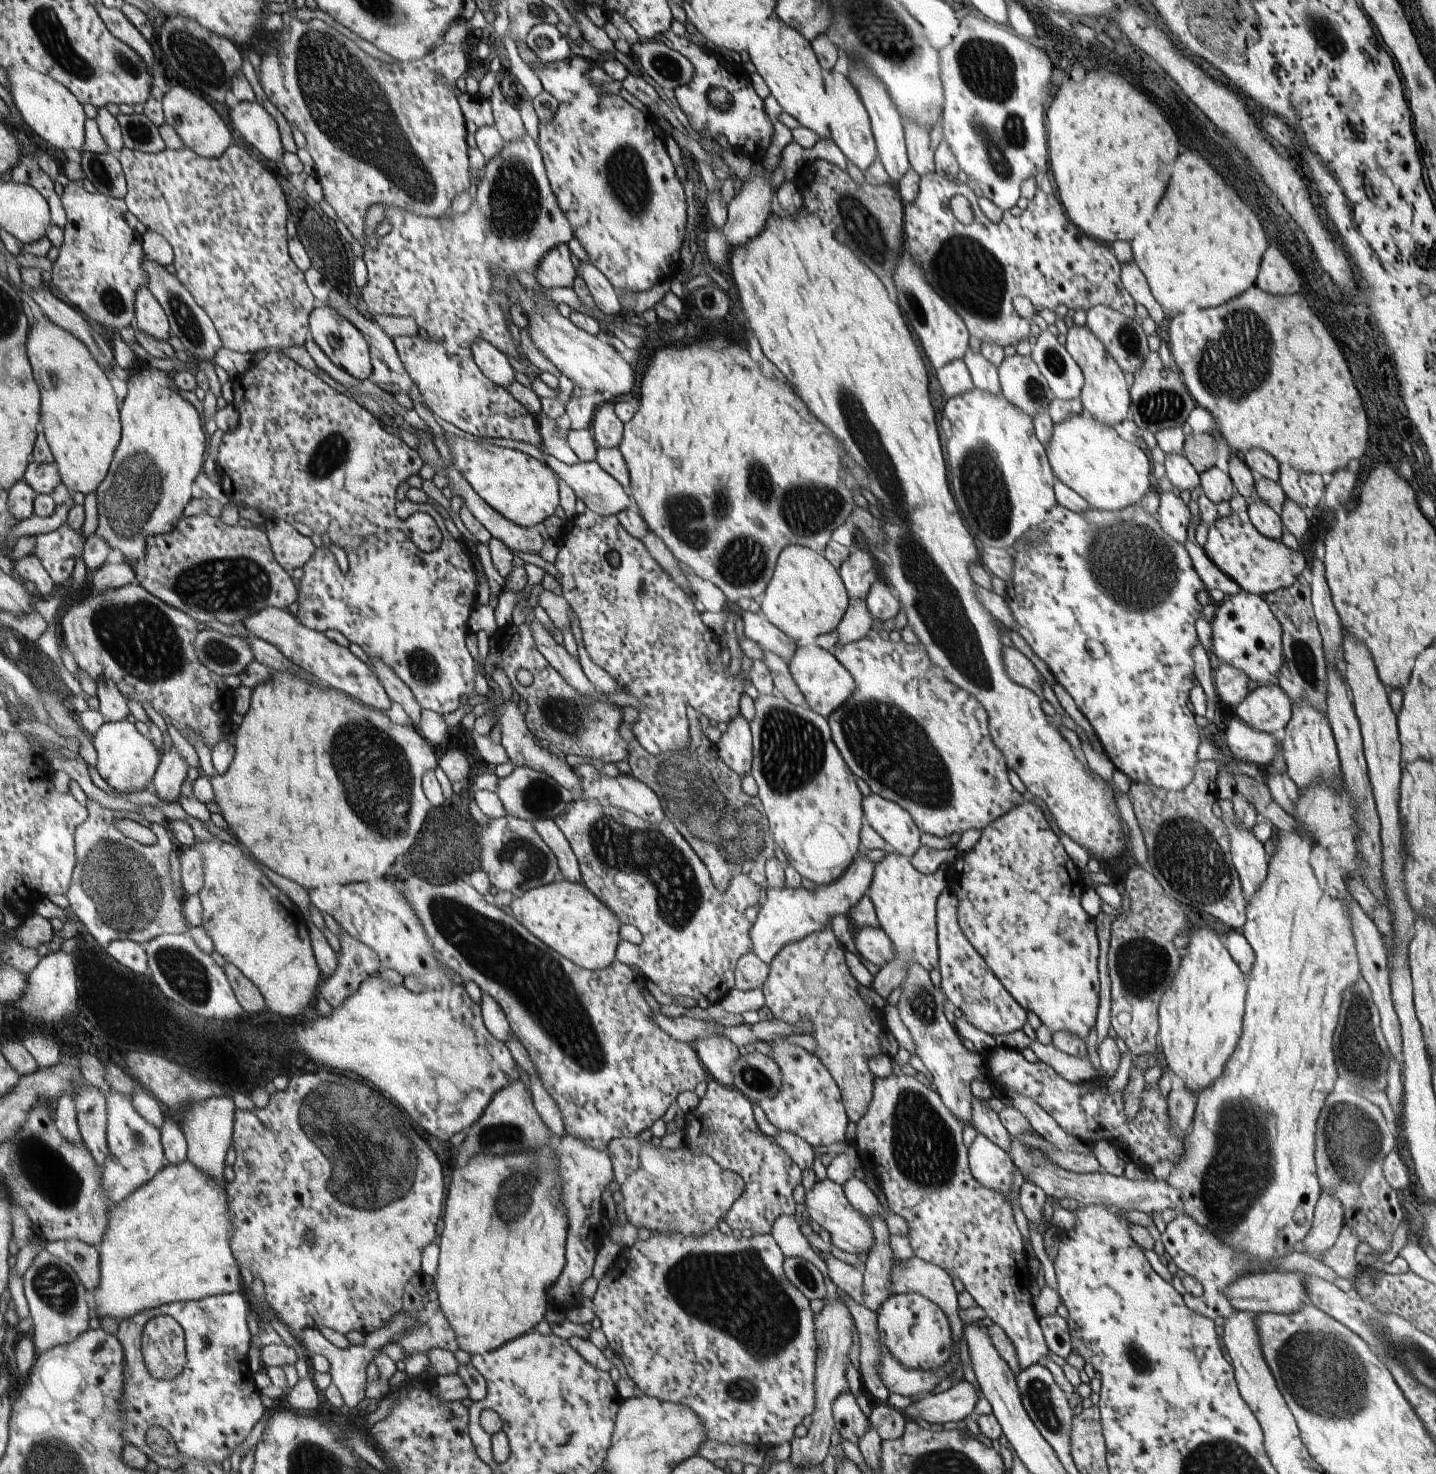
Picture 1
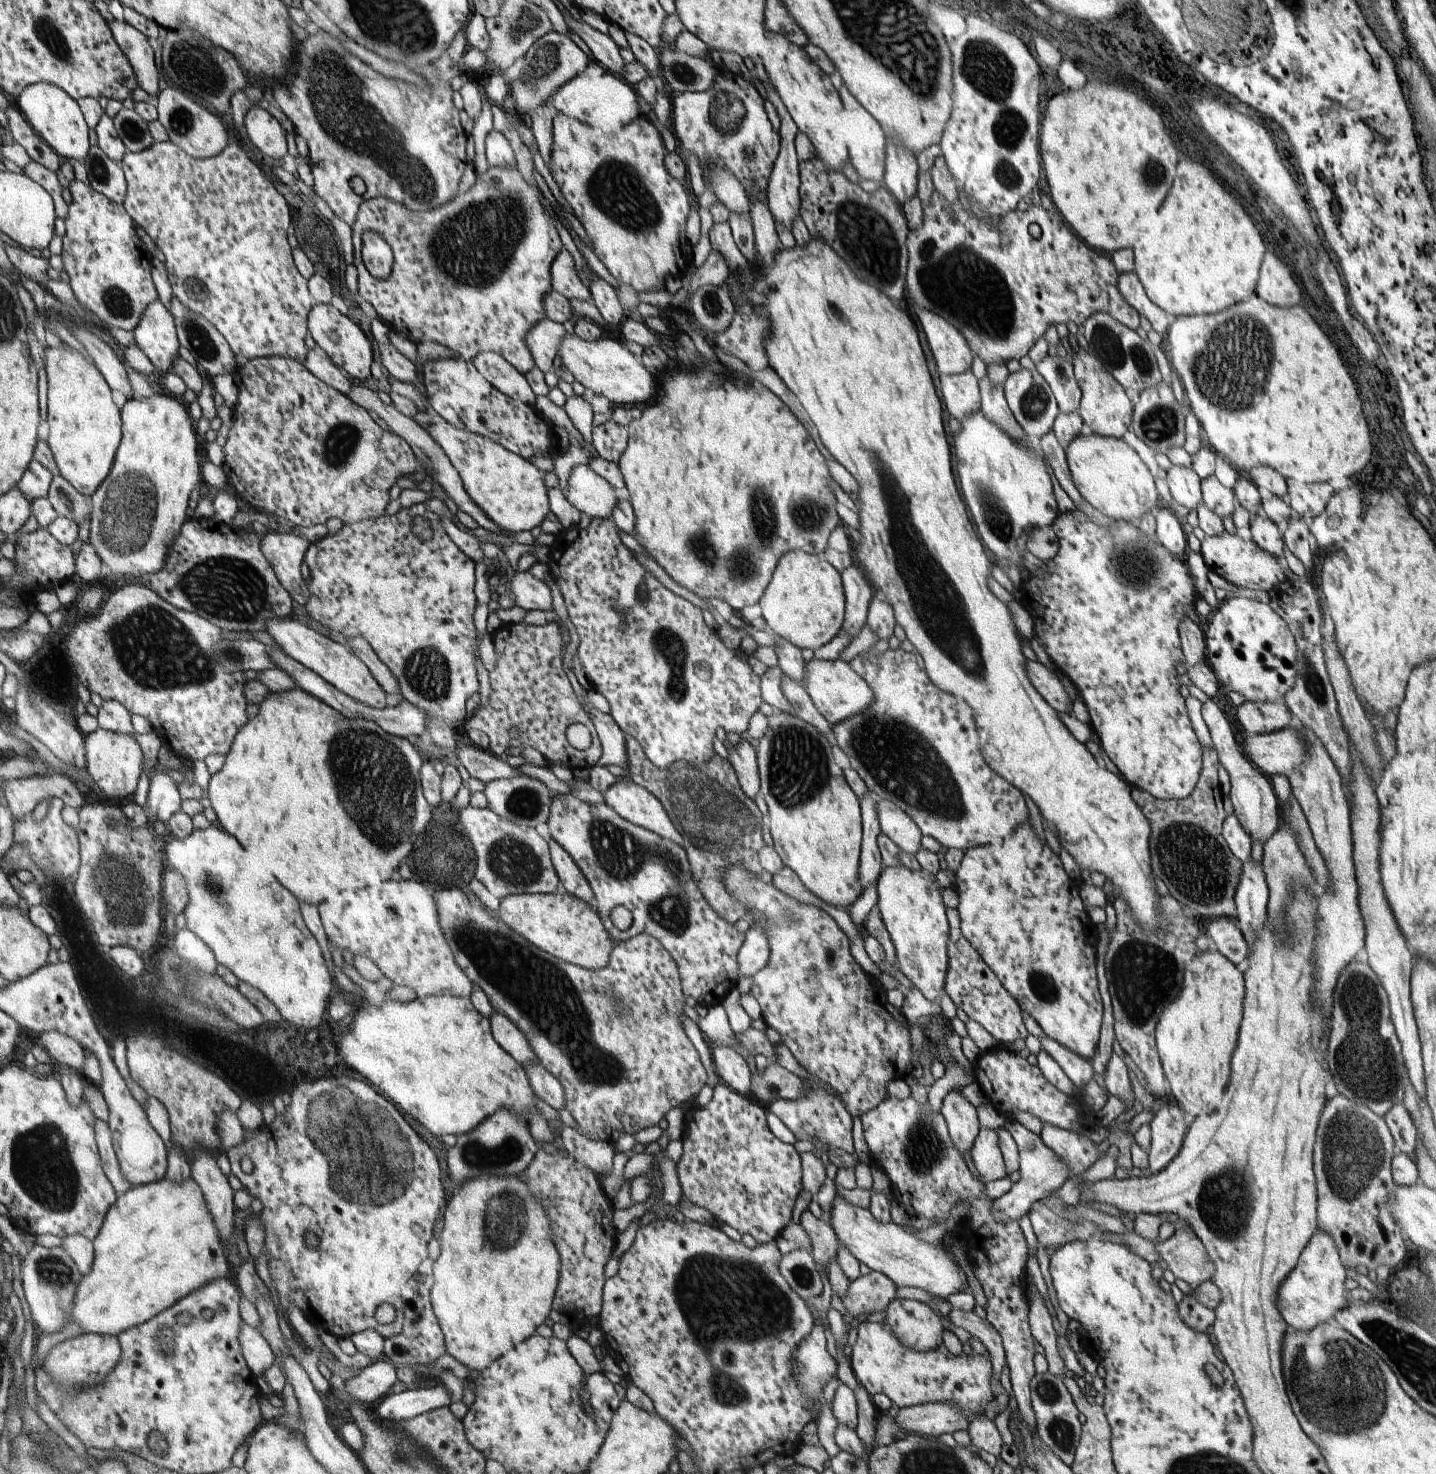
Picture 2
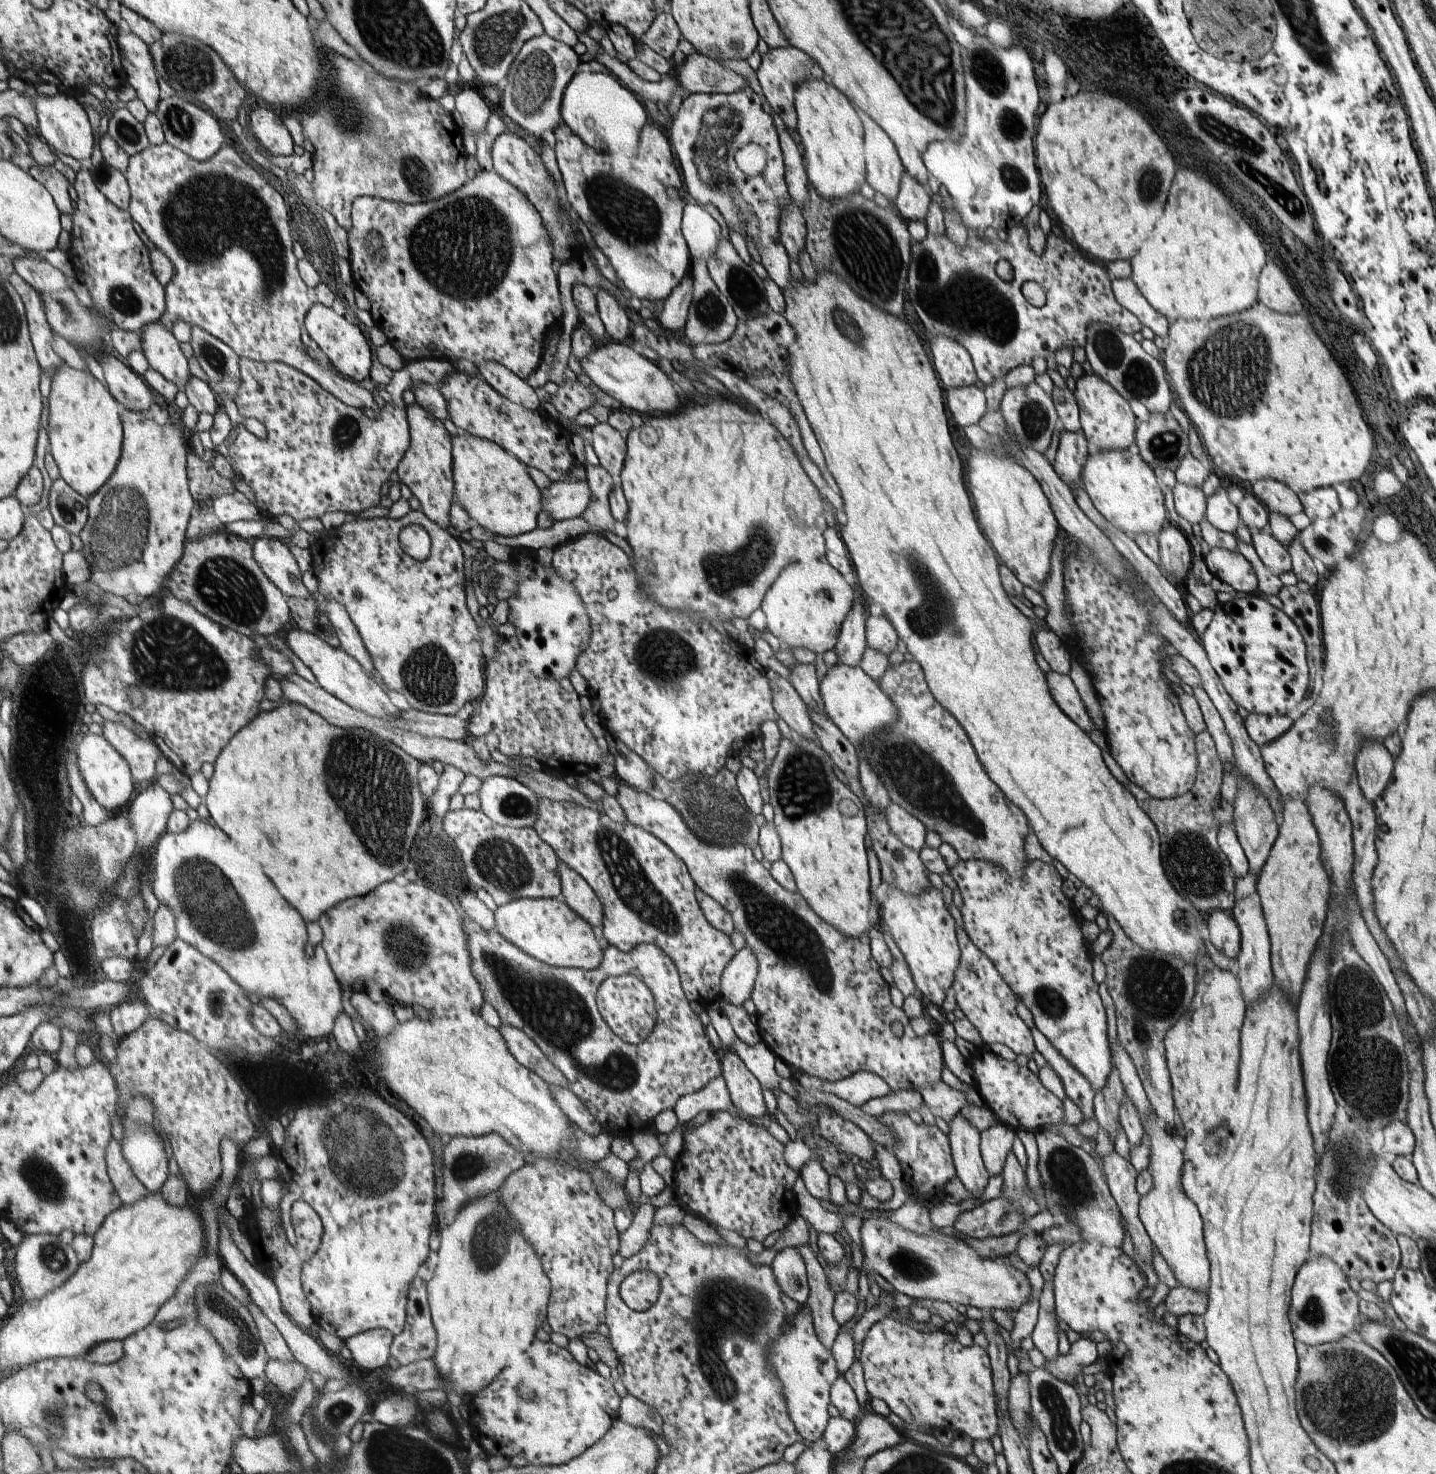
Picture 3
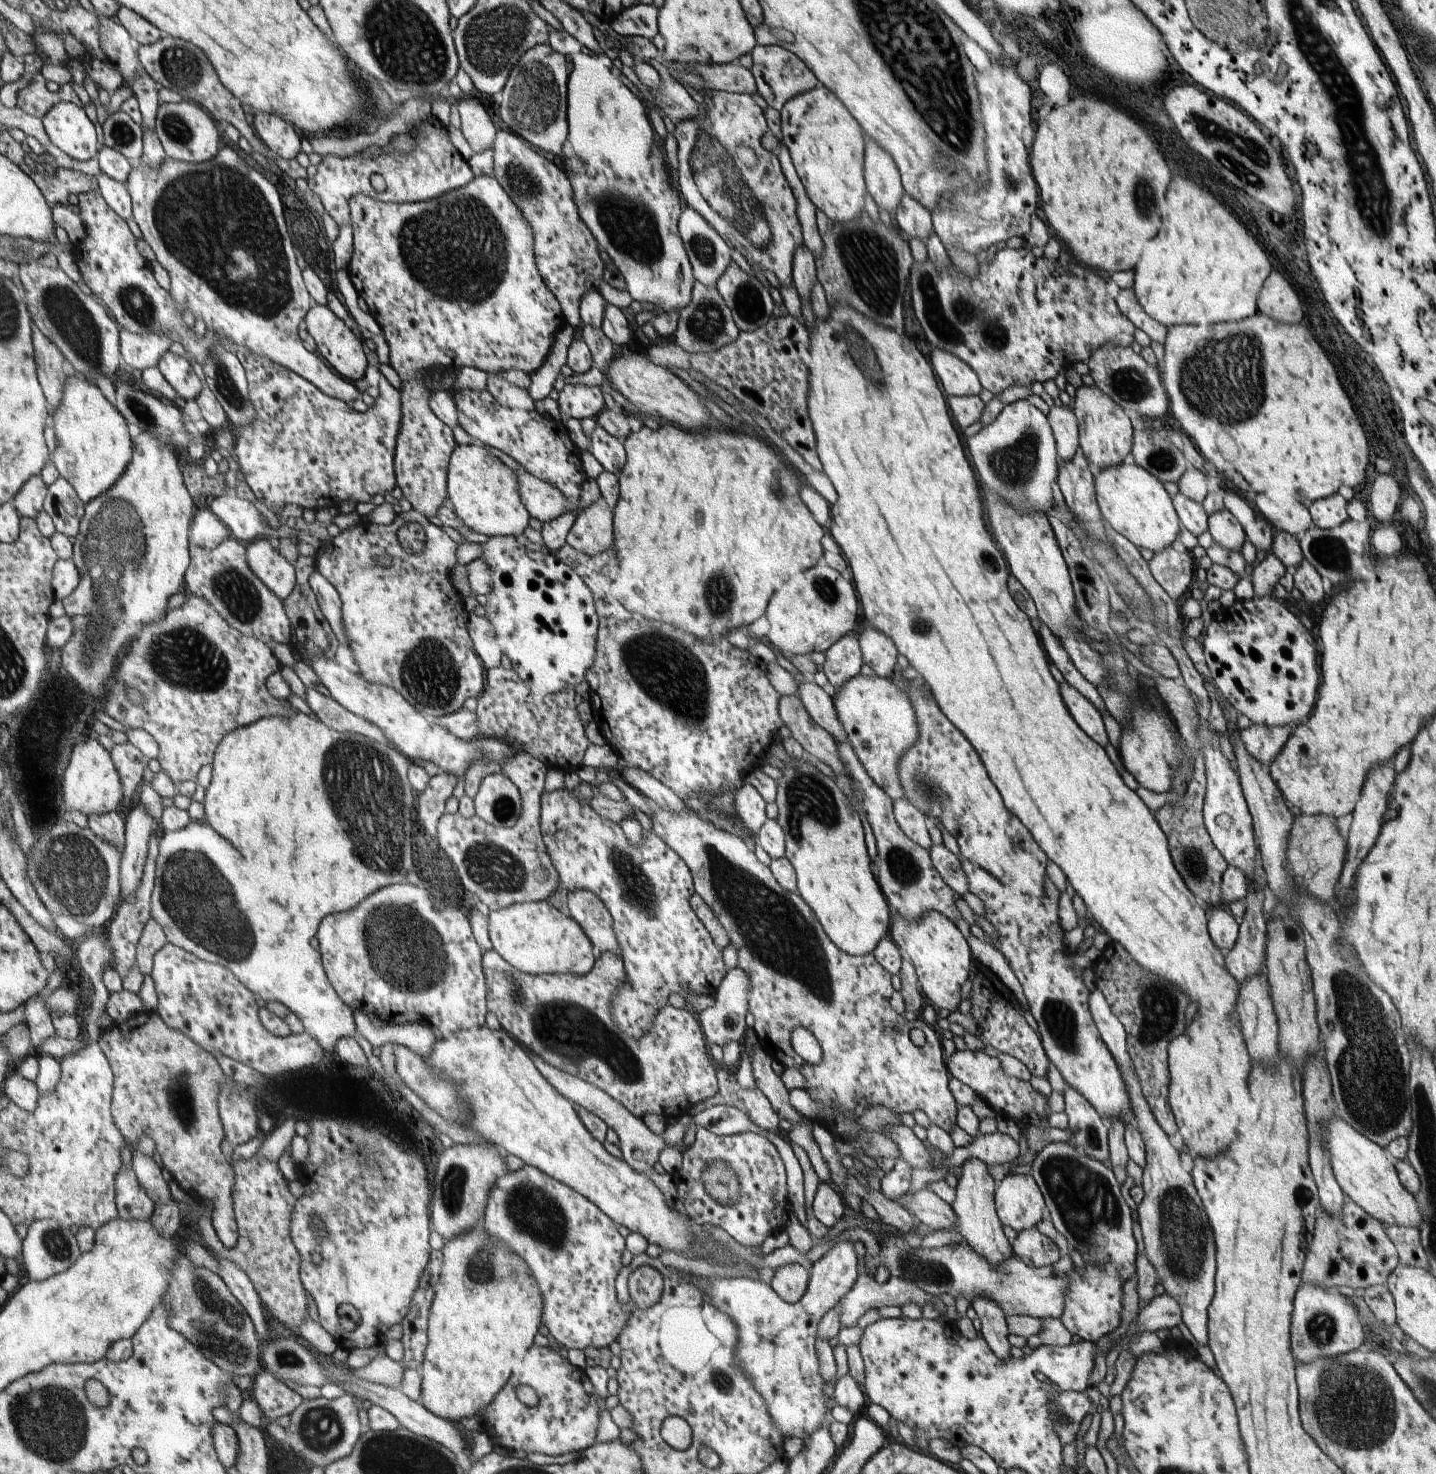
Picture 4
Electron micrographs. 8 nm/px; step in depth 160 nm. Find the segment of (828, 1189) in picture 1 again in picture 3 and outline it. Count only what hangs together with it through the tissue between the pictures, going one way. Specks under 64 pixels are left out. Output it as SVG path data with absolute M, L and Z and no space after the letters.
M870 1217L861 1225L863 1271L877 1273L894 1290L915 1299L962 1304L980 1310L1013 1309L1017 1312L1031 1296L1024 1271L1017 1270L1006 1257L980 1257L968 1243L943 1242L933 1235L910 1232L885 1217Z

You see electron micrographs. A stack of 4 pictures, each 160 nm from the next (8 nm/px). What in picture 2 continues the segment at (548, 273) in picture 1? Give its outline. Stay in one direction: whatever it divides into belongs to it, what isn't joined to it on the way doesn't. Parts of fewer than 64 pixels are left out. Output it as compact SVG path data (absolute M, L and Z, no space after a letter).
M566 248L557 255L553 263L552 280L553 290L569 300L588 302L592 298L589 288L586 288L578 277L574 259Z

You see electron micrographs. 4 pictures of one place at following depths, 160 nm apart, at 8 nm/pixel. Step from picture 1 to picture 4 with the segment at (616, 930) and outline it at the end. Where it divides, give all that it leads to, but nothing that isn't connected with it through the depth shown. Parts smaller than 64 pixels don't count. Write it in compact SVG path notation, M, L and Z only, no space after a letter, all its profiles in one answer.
M548 901L518 903L492 911L488 917L488 936L496 950L516 970L536 976L542 974L590 973L596 965L596 953L585 930L572 918L550 906Z

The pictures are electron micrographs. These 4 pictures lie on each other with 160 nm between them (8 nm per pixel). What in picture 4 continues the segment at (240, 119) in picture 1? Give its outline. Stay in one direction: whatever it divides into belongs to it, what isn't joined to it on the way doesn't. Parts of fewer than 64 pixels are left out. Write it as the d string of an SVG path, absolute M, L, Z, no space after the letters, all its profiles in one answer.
M260 112L254 118L254 128L260 140L272 150L273 155L286 160L296 159L300 152L300 136L286 120L276 114Z

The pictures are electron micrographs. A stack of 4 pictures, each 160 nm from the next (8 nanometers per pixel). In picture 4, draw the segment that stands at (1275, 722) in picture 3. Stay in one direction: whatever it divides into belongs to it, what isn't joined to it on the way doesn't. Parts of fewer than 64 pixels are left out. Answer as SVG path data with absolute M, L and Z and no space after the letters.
M1252 724L1239 732L1240 742L1248 750L1256 762L1262 764L1262 768L1269 768L1269 764L1284 748L1291 736L1290 726L1260 726Z

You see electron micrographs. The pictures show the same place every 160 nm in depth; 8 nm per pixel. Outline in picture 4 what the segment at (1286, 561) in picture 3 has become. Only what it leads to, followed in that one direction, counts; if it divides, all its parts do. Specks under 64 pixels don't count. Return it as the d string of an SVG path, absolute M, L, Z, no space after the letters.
M1273 553L1263 556L1250 574L1250 582L1252 582L1255 597L1272 597L1274 586L1278 584L1287 571L1286 566Z

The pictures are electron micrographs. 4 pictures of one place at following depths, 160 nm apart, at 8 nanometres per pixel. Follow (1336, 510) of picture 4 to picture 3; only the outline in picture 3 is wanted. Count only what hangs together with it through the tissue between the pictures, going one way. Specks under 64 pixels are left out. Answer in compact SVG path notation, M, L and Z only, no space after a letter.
M1330 487L1316 488L1316 490L1310 490L1308 492L1302 492L1298 494L1300 503L1304 508L1303 512L1310 521L1328 518L1334 514L1334 510L1340 506L1338 504L1338 495L1336 496L1336 490Z

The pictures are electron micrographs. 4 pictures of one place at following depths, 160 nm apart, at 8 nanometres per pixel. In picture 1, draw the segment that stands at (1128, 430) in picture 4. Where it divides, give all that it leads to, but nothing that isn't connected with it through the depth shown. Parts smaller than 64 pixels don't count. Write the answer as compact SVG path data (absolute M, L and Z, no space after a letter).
M1074 323L1068 330L1064 346L1083 373L1084 385L1079 396L1083 410L1090 414L1094 420L1098 420L1110 428L1114 428L1114 425L1129 418L1131 399L1125 374L1114 362L1114 358L1110 358L1104 344L1098 342L1095 334L1088 330L1088 326L1078 326Z

